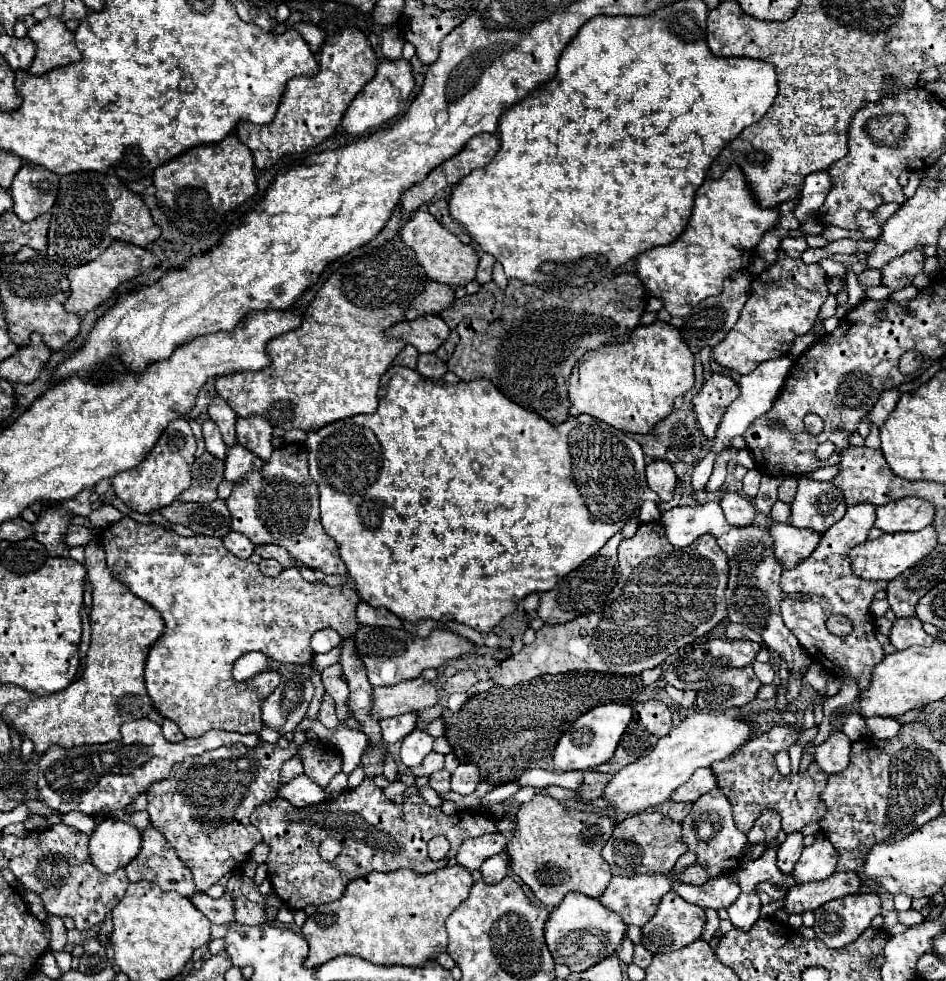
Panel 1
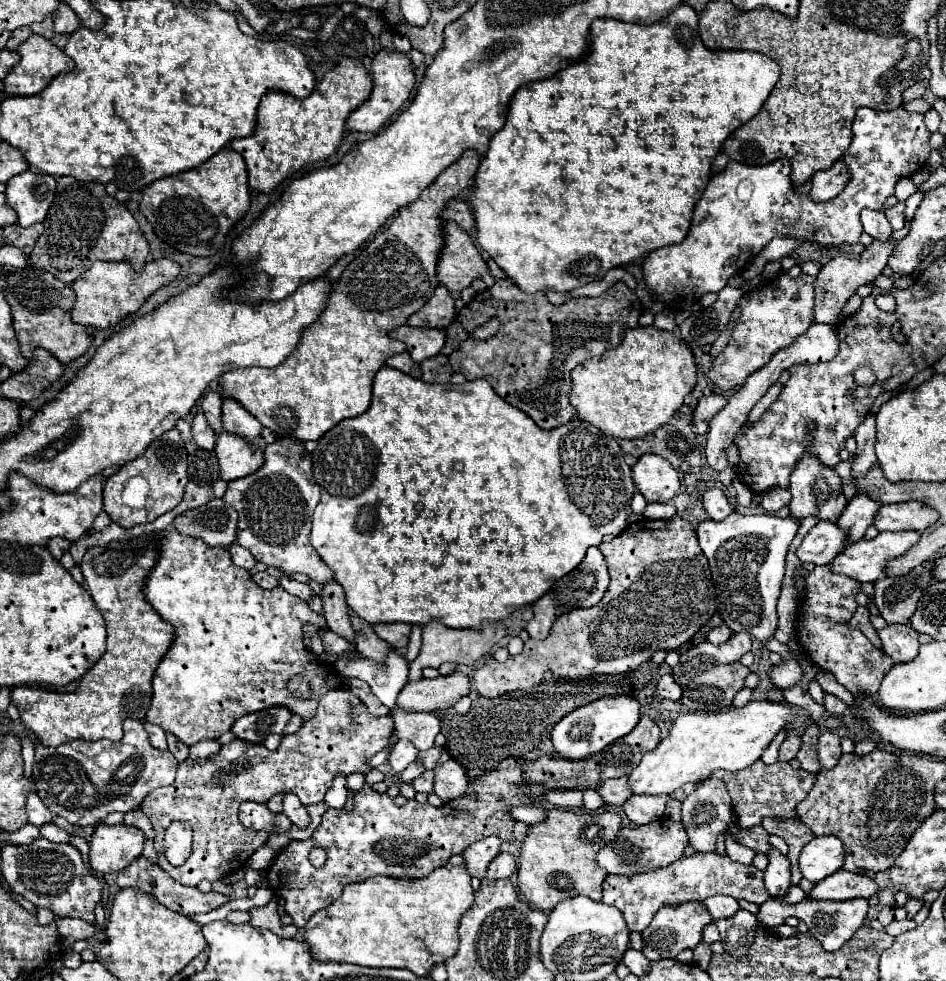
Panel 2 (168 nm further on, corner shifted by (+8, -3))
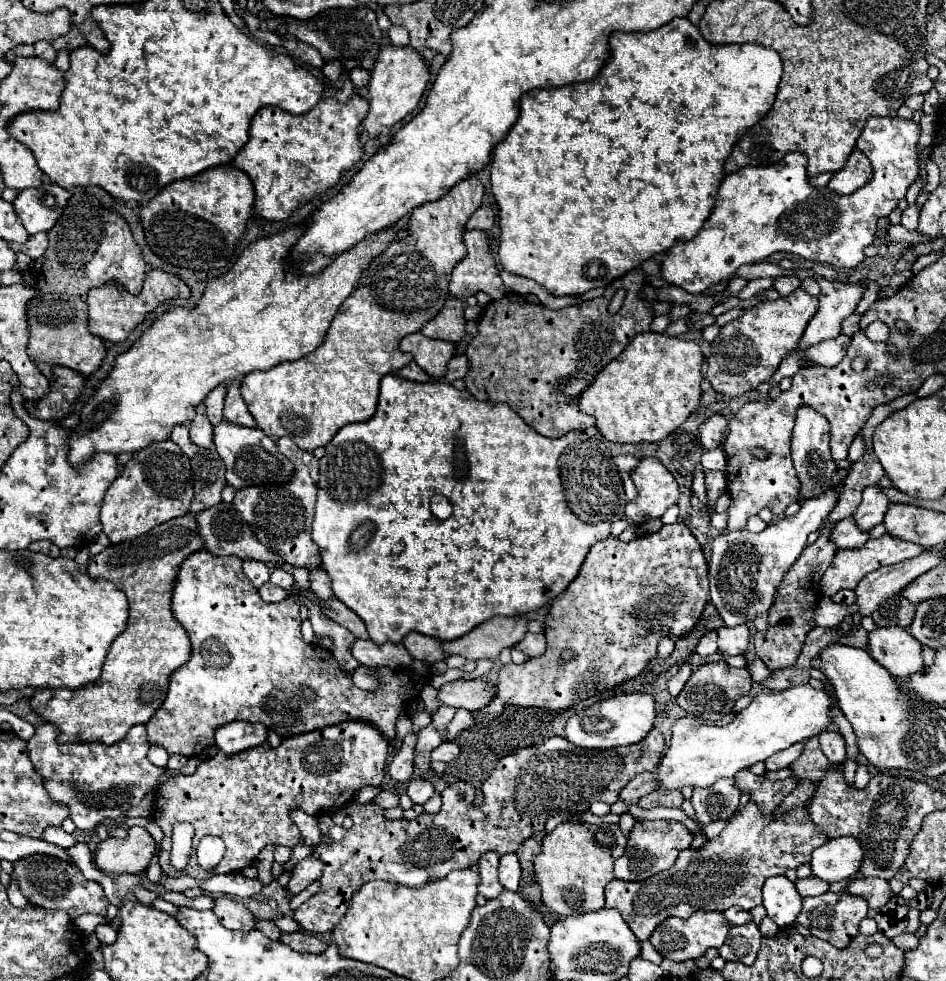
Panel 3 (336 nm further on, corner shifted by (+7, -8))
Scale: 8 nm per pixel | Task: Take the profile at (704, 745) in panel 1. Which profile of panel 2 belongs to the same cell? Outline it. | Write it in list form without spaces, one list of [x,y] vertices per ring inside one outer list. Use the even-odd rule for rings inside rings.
[[[751,700],[747,706],[723,714],[681,714],[669,736],[655,750],[643,754],[641,764],[629,774],[629,788],[633,794],[671,794],[687,782],[709,778],[717,768],[743,770],[759,760],[775,734],[793,720],[795,712],[791,708],[767,700]]]

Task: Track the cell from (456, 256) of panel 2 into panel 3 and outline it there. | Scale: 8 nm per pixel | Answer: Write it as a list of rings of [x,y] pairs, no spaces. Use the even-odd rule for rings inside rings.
[[[466,231],[464,243],[468,247],[468,255],[452,271],[450,293],[454,297],[470,297],[484,291],[492,299],[502,299],[506,289],[490,249],[490,235],[486,231]]]

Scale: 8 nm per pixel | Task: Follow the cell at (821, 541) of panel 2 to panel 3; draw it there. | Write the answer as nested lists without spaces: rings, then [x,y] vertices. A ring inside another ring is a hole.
[[[846,517],[842,519],[836,527],[834,527],[834,541],[836,541],[836,547],[842,549],[852,549],[852,547],[862,547],[866,541],[870,539],[868,531],[860,529],[854,521],[854,517]]]

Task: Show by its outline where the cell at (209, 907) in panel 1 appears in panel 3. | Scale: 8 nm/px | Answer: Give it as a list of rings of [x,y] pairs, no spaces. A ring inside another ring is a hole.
[[[258,921],[256,923],[256,929],[260,929],[268,939],[272,939],[272,941],[280,941],[280,935],[282,935],[282,931],[272,923],[272,921]]]

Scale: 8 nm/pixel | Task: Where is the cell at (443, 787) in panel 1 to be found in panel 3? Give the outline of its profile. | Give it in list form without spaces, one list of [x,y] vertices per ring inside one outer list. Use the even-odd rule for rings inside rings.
[[[412,779],[412,781],[408,783],[406,793],[408,793],[408,797],[412,799],[412,803],[424,805],[424,803],[434,795],[434,785],[432,785],[428,779]]]

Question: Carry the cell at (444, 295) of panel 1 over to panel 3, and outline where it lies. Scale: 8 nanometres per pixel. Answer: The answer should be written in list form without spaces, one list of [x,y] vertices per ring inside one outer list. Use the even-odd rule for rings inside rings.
[[[450,297],[438,317],[434,321],[428,321],[422,333],[430,339],[442,339],[442,341],[452,341],[458,343],[466,335],[466,319],[464,319],[464,303],[462,299]]]

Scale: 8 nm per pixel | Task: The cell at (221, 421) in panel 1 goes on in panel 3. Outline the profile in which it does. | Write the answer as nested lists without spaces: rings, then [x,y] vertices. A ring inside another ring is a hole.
[[[220,383],[216,389],[212,389],[212,393],[208,393],[208,397],[204,399],[206,405],[206,413],[212,425],[218,425],[222,421],[222,409],[224,409],[224,395],[226,395],[226,383]]]

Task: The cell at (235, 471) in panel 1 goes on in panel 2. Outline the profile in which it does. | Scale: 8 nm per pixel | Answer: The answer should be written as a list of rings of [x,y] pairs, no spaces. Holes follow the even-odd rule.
[[[227,432],[217,438],[215,454],[219,460],[221,478],[225,482],[253,474],[263,464],[261,448],[253,448],[253,444],[245,444],[245,440],[239,436],[229,436]]]

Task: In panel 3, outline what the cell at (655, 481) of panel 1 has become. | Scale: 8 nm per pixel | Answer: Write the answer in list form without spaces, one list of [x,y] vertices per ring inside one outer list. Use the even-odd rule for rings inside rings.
[[[654,457],[640,461],[640,465],[632,471],[632,481],[638,489],[638,497],[626,505],[626,521],[634,525],[662,517],[668,507],[678,503],[678,483]]]

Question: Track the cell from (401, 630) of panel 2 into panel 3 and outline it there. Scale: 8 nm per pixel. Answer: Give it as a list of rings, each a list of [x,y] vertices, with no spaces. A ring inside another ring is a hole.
[[[410,633],[408,637],[404,637],[402,645],[410,651],[410,655],[414,659],[424,661],[426,665],[432,665],[436,661],[444,661],[446,659],[446,653],[442,651],[442,647],[438,645],[436,639],[430,639],[430,637],[420,635],[420,633]]]

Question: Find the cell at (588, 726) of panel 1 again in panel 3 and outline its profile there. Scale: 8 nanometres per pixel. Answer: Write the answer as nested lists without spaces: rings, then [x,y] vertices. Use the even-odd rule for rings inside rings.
[[[650,693],[614,695],[572,715],[566,723],[566,739],[578,747],[588,749],[612,749],[622,745],[634,745],[648,735],[648,731],[654,727],[654,719],[656,719],[656,701]]]

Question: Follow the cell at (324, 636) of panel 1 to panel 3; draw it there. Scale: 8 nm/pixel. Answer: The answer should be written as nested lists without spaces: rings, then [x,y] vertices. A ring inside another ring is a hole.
[[[358,639],[352,645],[352,655],[366,667],[410,667],[414,663],[402,643],[374,645],[372,641]]]

